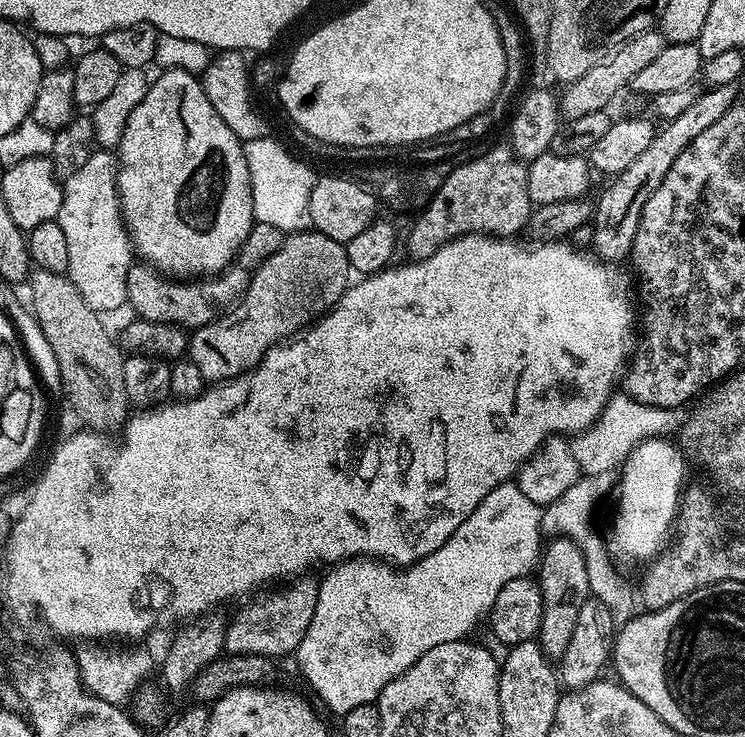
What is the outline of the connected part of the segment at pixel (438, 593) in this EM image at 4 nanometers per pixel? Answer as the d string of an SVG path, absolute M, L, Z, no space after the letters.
M514 482L499 484L497 488L490 490L490 494L486 494L486 498L482 498L482 502L478 502L476 509L466 518L466 522L462 522L462 526L458 526L458 530L454 530L454 534L445 544L438 546L438 550L434 550L434 554L422 558L416 564L407 565L400 571L387 563L371 558L356 558L351 562L341 562L335 565L329 571L332 573L324 581L322 579L319 581L316 589L318 602L314 606L314 618L310 618L310 630L306 630L306 638L302 638L302 642L296 647L294 653L294 661L296 660L297 666L300 667L305 682L316 691L317 698L330 711L336 712L335 714L343 714L354 710L354 706L379 701L380 691L391 680L402 675L407 668L414 666L414 662L418 662L418 658L422 658L422 654L426 654L426 650L434 650L434 646L442 646L442 642L465 639L469 635L467 632L479 620L481 623L487 617L488 611L492 609L494 598L498 598L498 590L502 590L502 586L506 586L506 582L514 582L514 578L527 576L537 567L542 551L541 515L541 505L530 502L530 498L526 498L526 494L522 494L522 490Z

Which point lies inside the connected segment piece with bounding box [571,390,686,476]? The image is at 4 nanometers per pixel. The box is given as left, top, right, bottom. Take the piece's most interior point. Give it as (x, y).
(625, 423)

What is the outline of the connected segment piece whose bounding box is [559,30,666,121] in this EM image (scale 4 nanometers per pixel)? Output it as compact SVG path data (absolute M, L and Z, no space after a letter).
M658 30L643 32L641 36L635 36L632 40L627 40L616 49L614 55L607 62L594 66L582 78L578 78L572 84L563 89L559 97L560 114L565 121L574 118L582 118L585 114L603 112L609 106L608 103L619 94L623 88L627 89L631 85L634 74L639 74L650 62L654 62L662 54L666 47L664 36Z

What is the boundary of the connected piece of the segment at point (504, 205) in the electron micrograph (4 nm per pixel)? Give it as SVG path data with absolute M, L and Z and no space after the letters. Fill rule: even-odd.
M511 147L492 148L477 160L468 160L449 171L438 194L434 194L427 208L415 217L416 225L408 236L408 248L413 257L427 258L457 236L483 234L512 238L517 235L515 232L529 227L533 211L528 189L528 164Z

